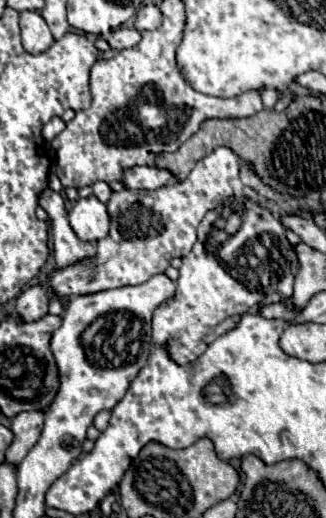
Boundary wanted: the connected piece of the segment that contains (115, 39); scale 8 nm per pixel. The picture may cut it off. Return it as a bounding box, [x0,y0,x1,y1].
[109,26,141,50]

